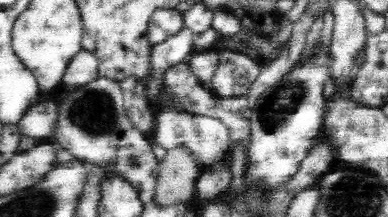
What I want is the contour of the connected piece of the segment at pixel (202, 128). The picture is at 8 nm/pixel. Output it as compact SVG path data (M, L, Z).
M162 96L160 107L155 111L155 129L151 140L157 142L163 149L169 151L174 147L187 146L193 152L199 163L207 169L219 162L225 161L230 155L233 142L230 140L228 127L217 116L197 116L188 113L177 113L172 109L170 101Z

